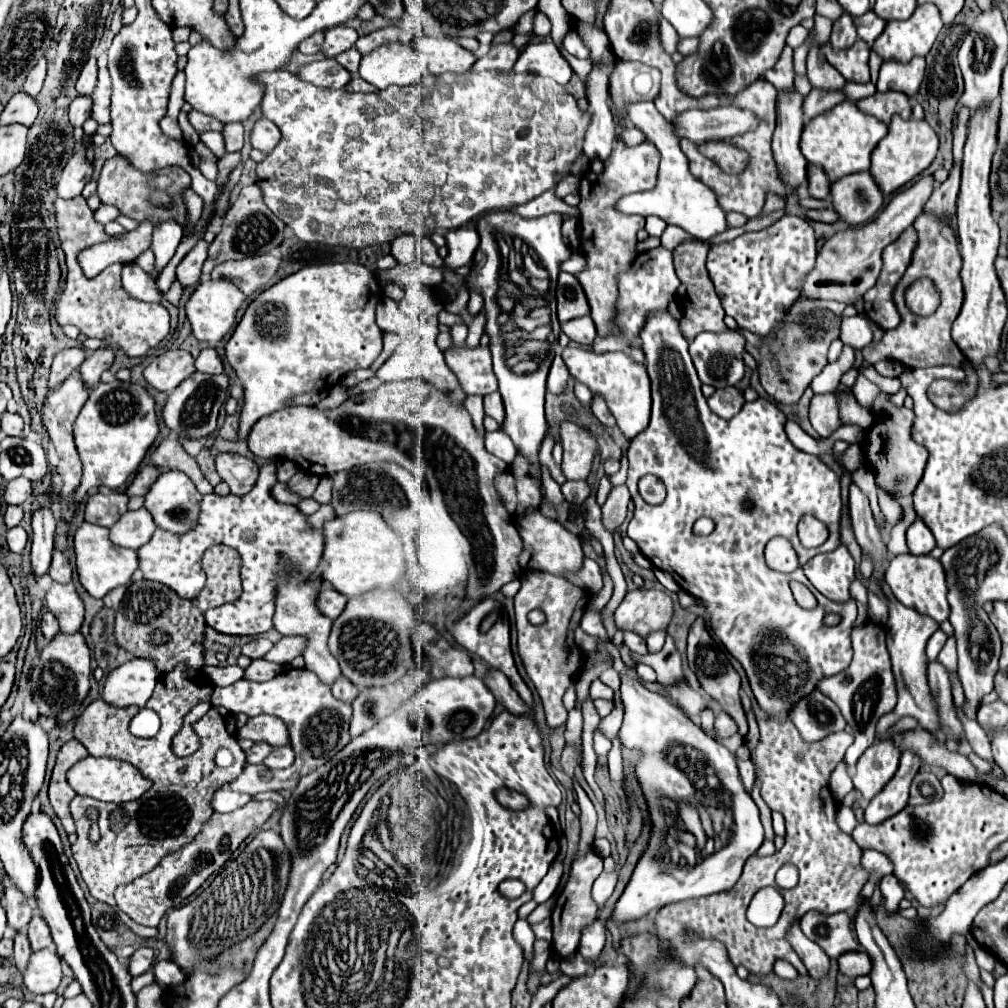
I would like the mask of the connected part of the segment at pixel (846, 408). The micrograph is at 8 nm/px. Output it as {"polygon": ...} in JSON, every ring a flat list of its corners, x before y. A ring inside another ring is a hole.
{"polygon":[[838,386,836,394,840,396,840,412,842,412,842,422,844,424,858,424,858,426,870,426,872,424,872,416,868,410,864,410,850,388,846,386]]}

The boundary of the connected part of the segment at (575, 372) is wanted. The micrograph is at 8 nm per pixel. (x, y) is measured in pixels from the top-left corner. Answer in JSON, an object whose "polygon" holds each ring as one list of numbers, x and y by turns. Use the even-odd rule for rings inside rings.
{"polygon":[[568,346,562,352,562,358,570,370,570,374,584,382,594,394,602,394,610,412,618,420,620,432,632,440,638,436,650,422,650,378,646,374,646,368,632,362,628,354,624,352,608,352,608,354,594,354,590,348,580,346]]}

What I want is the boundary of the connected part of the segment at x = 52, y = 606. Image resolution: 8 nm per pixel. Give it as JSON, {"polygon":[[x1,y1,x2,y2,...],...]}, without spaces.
{"polygon":[[52,582,50,590,46,592,48,610,58,618,60,632,74,634,80,630,84,620,84,604,74,590,74,584,58,584]]}

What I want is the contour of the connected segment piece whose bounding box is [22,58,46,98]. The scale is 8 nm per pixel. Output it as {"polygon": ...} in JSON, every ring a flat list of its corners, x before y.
{"polygon":[[40,58,40,62,36,64,36,68,32,68,32,72,28,74,22,92,28,94,28,96,32,96,32,98,36,98,40,94,44,78,46,78,46,58]]}

